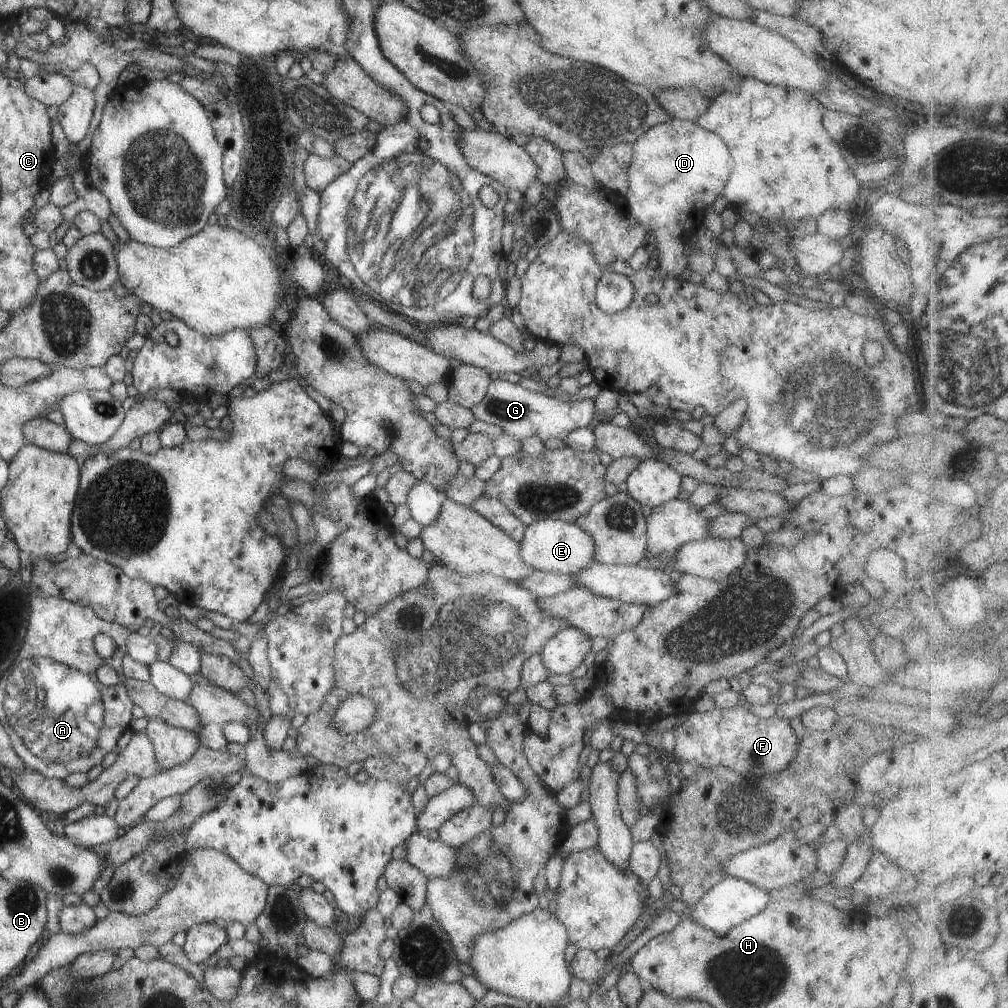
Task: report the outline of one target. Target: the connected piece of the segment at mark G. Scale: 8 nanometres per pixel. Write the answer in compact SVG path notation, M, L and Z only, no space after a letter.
M495 378L489 382L485 396L471 408L470 412L473 412L477 421L497 426L519 441L536 437L544 443L550 438L563 440L563 436L567 436L575 428L588 426L594 414L593 400L595 400L593 389L583 393L580 400L563 402L557 397L551 398L521 388L518 383L513 384L513 382L504 382Z

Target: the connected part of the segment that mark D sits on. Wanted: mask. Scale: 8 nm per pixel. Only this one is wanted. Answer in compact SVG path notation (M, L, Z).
M671 118L655 124L647 133L639 136L632 146L629 167L629 183L623 198L631 215L640 223L648 235L648 245L658 251L658 269L677 277L687 265L681 236L688 228L702 224L704 208L714 202L727 180L730 156L726 144L715 133L701 128L697 123Z

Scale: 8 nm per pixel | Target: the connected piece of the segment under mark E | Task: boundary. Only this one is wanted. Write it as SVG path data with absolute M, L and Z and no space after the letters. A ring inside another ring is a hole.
M543 519L525 527L525 534L520 541L519 556L525 564L533 566L535 571L555 572L555 574L572 575L587 568L595 561L595 542L593 538L577 528L574 523L561 522L556 519Z

